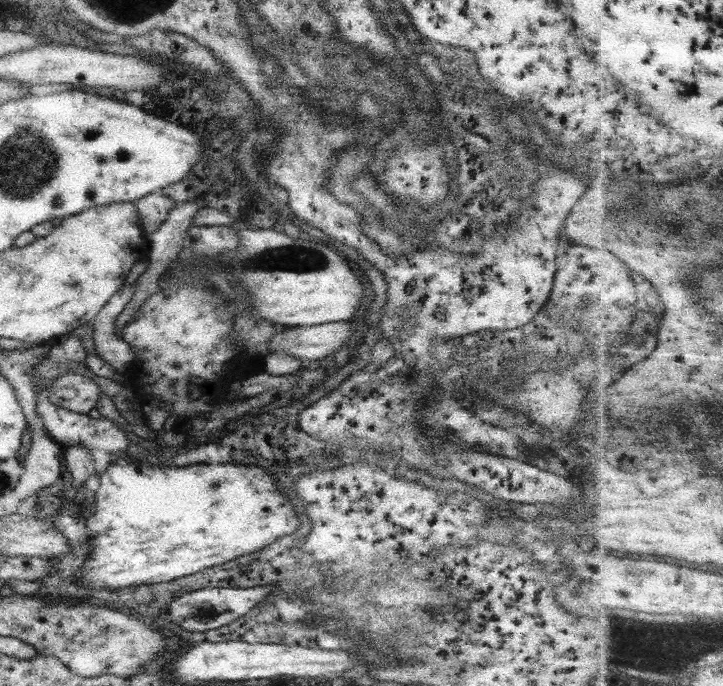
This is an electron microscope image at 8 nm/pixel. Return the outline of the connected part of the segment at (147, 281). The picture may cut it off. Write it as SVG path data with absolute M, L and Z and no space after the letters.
M192 202L177 203L168 212L167 218L161 223L161 226L155 231L145 234L145 240L148 242L147 260L149 264L146 269L138 276L138 279L133 283L136 290L131 294L131 298L125 303L123 310L117 316L114 326L114 331L119 335L120 330L126 325L126 322L131 320L131 317L138 312L139 306L151 296L162 289L162 286L157 282L157 278L169 268L172 260L177 256L177 253L182 249L183 239L187 227L192 224L192 220L196 216L200 208Z

